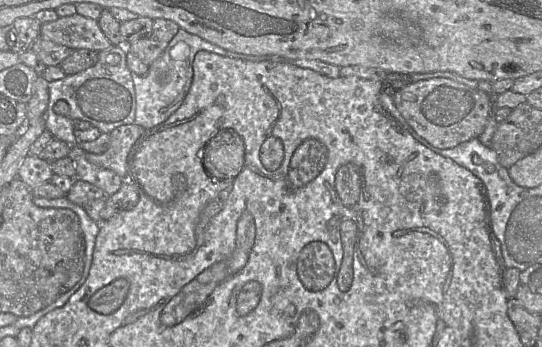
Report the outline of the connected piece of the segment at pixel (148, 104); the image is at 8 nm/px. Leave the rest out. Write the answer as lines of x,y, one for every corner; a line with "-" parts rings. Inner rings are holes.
179,28
177,34
169,42
162,55
149,66
145,75
132,73
136,96
134,124
142,126
145,129
151,129
165,122
181,106
192,83
194,57
196,53
201,50
253,62
273,61
285,63
311,69
330,78
337,78
340,76
340,67
334,64
312,59
292,59
278,55
250,55
232,52

